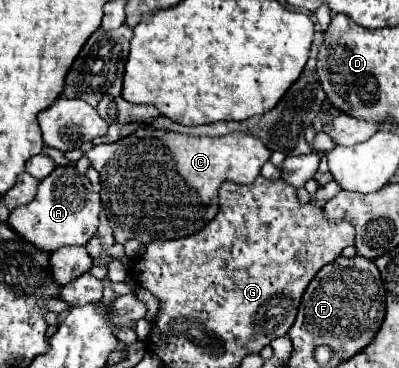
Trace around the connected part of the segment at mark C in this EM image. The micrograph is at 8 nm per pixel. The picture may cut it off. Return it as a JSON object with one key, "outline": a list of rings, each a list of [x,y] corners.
{"outline":[[[139,129],[135,131],[133,135],[125,137],[123,141],[117,141],[117,143],[109,143],[109,145],[97,145],[93,147],[87,157],[91,159],[91,167],[99,173],[101,177],[101,203],[103,203],[103,209],[107,213],[107,219],[109,219],[109,225],[113,227],[113,237],[115,237],[115,243],[125,243],[129,239],[137,239],[141,243],[151,243],[151,241],[157,241],[157,239],[179,239],[179,237],[187,237],[187,235],[193,235],[197,231],[201,231],[215,215],[217,215],[217,189],[221,187],[223,181],[233,181],[233,183],[241,183],[241,185],[249,185],[255,181],[255,177],[261,173],[261,167],[265,161],[269,161],[271,157],[271,151],[257,139],[257,137],[249,137],[247,133],[229,133],[229,135],[223,135],[223,137],[191,137],[191,135],[183,135],[183,133],[169,133],[169,131],[155,131],[155,129]]]}

